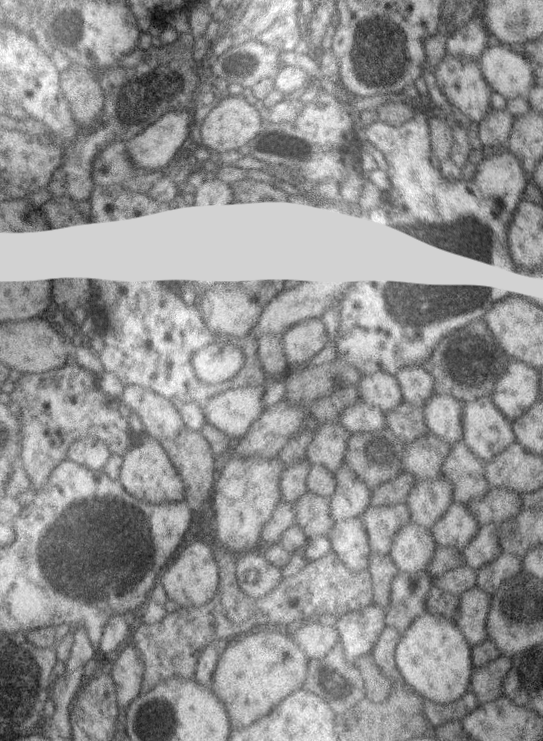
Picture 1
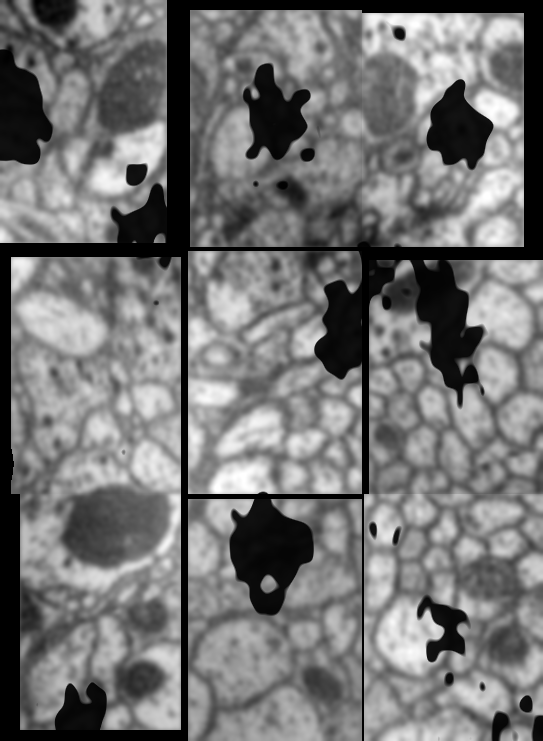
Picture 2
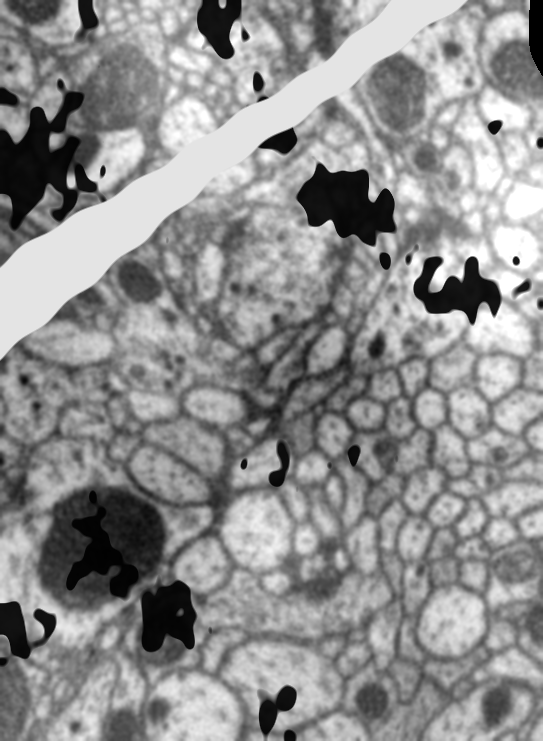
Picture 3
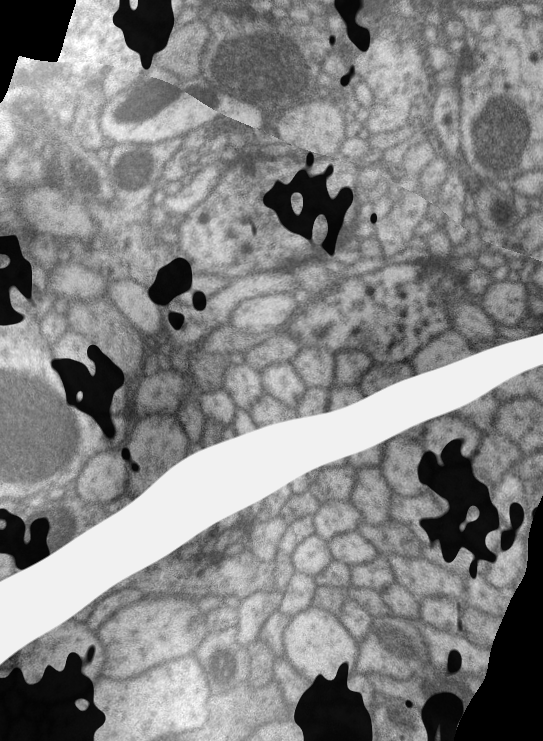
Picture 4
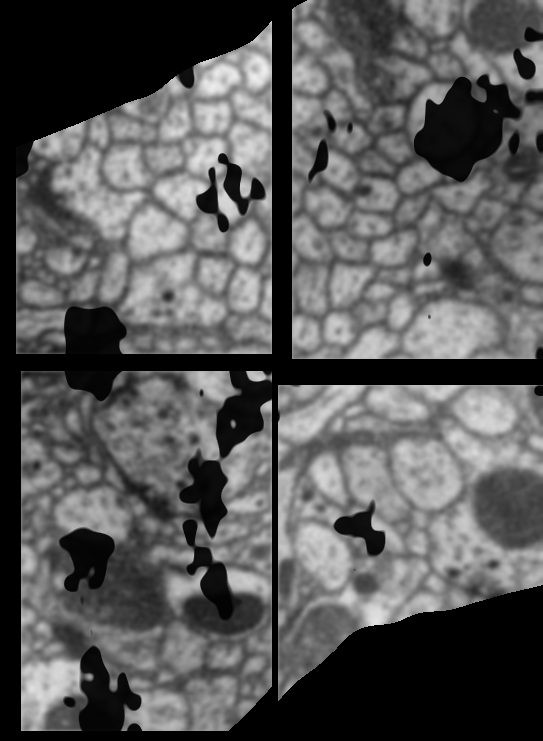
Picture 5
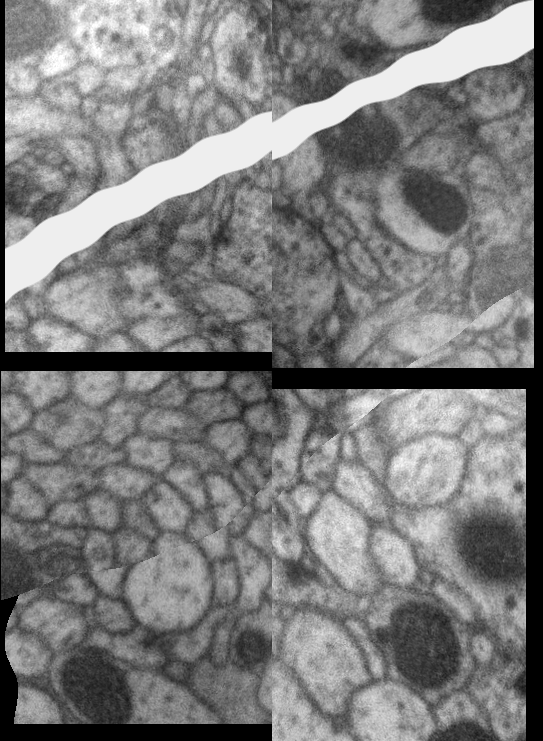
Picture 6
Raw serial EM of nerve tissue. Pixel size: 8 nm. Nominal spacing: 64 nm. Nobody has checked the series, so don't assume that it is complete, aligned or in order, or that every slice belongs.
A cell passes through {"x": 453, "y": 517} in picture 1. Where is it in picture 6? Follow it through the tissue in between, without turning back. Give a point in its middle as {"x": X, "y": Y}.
{"x": 129, "y": 483}

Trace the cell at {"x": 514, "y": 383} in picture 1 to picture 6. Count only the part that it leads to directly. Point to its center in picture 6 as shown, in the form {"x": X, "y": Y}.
{"x": 62, "y": 343}

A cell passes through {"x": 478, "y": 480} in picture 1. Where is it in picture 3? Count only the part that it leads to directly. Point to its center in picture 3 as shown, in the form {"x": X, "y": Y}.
{"x": 447, "y": 449}

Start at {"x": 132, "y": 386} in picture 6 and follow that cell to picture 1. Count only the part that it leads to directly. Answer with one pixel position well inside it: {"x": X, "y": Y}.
{"x": 443, "y": 416}

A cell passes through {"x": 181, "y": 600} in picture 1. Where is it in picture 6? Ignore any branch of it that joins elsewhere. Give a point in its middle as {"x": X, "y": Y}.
{"x": 396, "y": 558}

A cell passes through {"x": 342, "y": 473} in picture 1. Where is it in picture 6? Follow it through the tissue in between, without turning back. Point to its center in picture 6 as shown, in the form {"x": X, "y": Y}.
{"x": 231, "y": 439}

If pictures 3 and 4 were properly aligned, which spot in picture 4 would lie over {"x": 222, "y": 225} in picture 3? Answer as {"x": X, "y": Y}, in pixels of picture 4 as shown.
{"x": 244, "y": 156}

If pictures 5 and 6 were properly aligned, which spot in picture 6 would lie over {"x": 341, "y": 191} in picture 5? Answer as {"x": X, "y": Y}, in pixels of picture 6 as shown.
{"x": 139, "y": 474}

